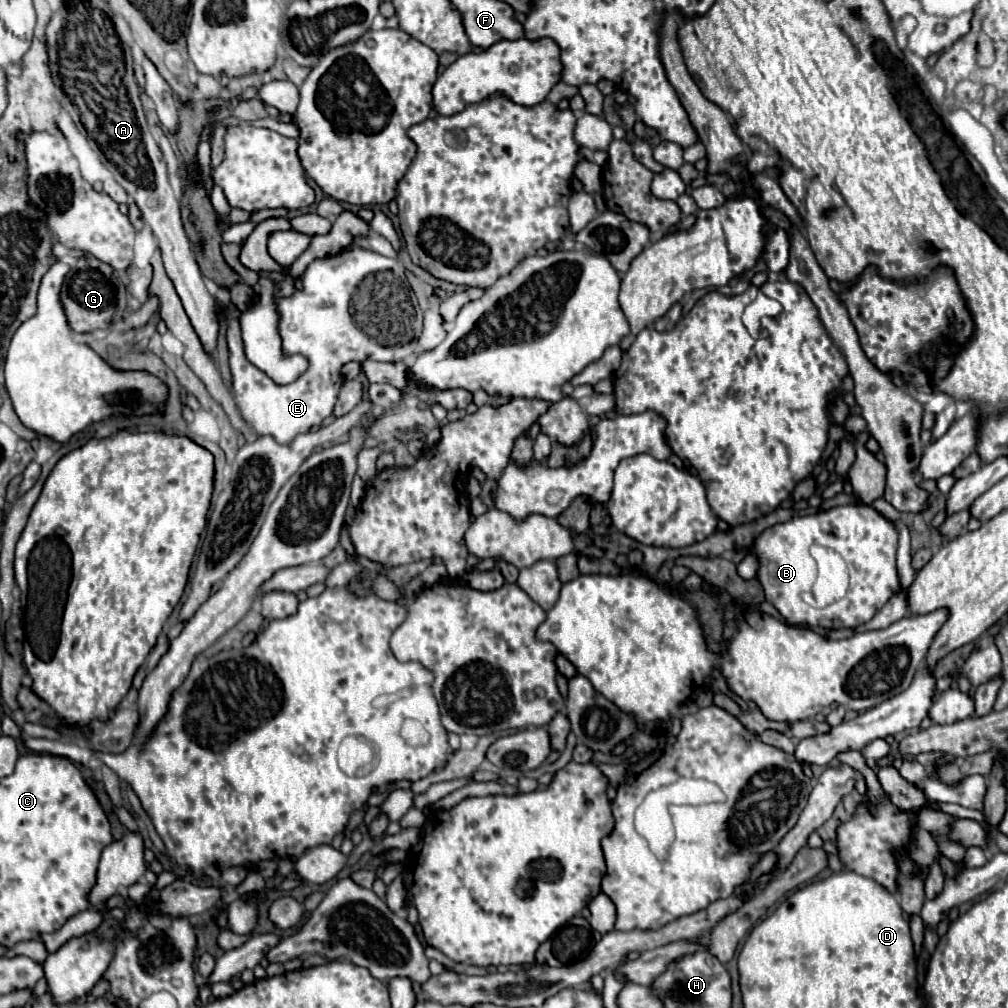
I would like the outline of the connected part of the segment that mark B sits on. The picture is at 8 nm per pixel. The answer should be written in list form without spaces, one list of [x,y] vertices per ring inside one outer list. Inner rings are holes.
[[[839,505],[829,511],[793,517],[785,523],[777,523],[767,527],[753,543],[753,555],[759,561],[757,579],[763,585],[765,599],[775,605],[775,609],[791,623],[791,625],[809,625],[809,627],[825,627],[825,629],[845,629],[859,627],[867,623],[887,601],[891,595],[899,593],[901,583],[895,567],[897,553],[897,527],[877,513],[871,505]],[[811,545],[823,545],[837,551],[849,569],[851,583],[847,597],[823,607],[815,609],[803,603],[803,589],[813,585],[813,557],[809,555]]]

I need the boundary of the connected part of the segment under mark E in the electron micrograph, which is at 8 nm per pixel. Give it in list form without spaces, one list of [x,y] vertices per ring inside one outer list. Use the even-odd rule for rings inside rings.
[[[349,247],[333,257],[323,257],[313,261],[303,277],[301,277],[301,289],[295,289],[289,297],[277,297],[277,313],[279,323],[277,331],[281,333],[283,349],[287,355],[301,353],[309,367],[297,381],[289,385],[277,385],[269,375],[261,373],[251,361],[247,361],[241,341],[241,327],[239,317],[241,311],[231,305],[225,309],[225,321],[227,321],[227,347],[229,347],[229,367],[231,367],[231,393],[235,397],[237,409],[241,417],[255,429],[257,435],[271,435],[277,443],[289,443],[295,435],[307,433],[311,427],[321,425],[331,413],[333,405],[337,403],[340,386],[343,382],[341,368],[351,361],[405,361],[412,365],[417,358],[417,339],[421,331],[421,321],[417,321],[417,313],[411,301],[411,287],[405,277],[405,269],[399,259],[385,257],[381,253],[363,249],[363,247]],[[331,301],[333,307],[327,309],[327,315],[323,315],[323,303]]]

